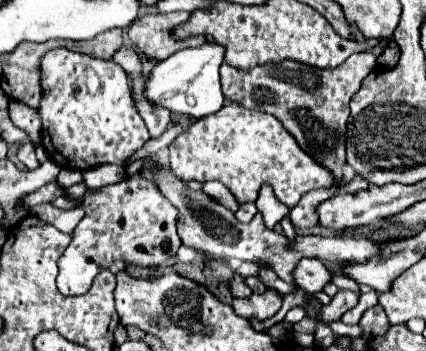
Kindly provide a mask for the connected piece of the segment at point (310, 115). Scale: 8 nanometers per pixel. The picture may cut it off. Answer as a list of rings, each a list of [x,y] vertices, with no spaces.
[[[357,52],[349,56],[341,66],[331,70],[309,68],[307,64],[297,64],[295,60],[281,60],[277,64],[261,64],[251,70],[239,70],[229,64],[221,64],[221,88],[229,102],[239,102],[245,108],[273,114],[291,132],[297,144],[323,168],[327,168],[337,184],[333,188],[311,190],[301,196],[297,206],[293,206],[289,218],[295,228],[307,228],[317,224],[317,204],[339,194],[343,182],[345,166],[345,132],[349,120],[349,102],[361,80],[375,68],[375,56],[371,52]]]

